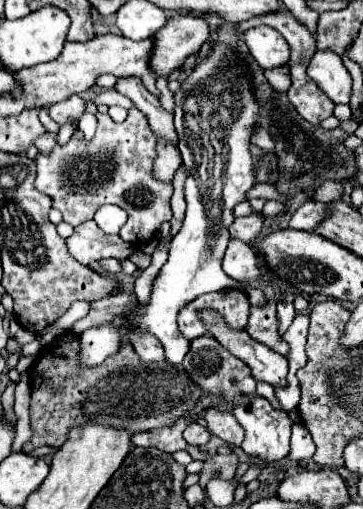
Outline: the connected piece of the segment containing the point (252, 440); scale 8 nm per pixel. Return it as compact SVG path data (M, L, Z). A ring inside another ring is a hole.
M254 397L248 405L236 407L232 411L232 415L238 419L238 423L244 427L246 437L242 443L242 451L246 455L250 455L252 459L256 459L262 465L270 465L270 463L278 463L280 459L284 459L288 455L288 441L290 441L290 427L292 427L292 419L286 411L274 411L270 407L270 403L262 397Z

